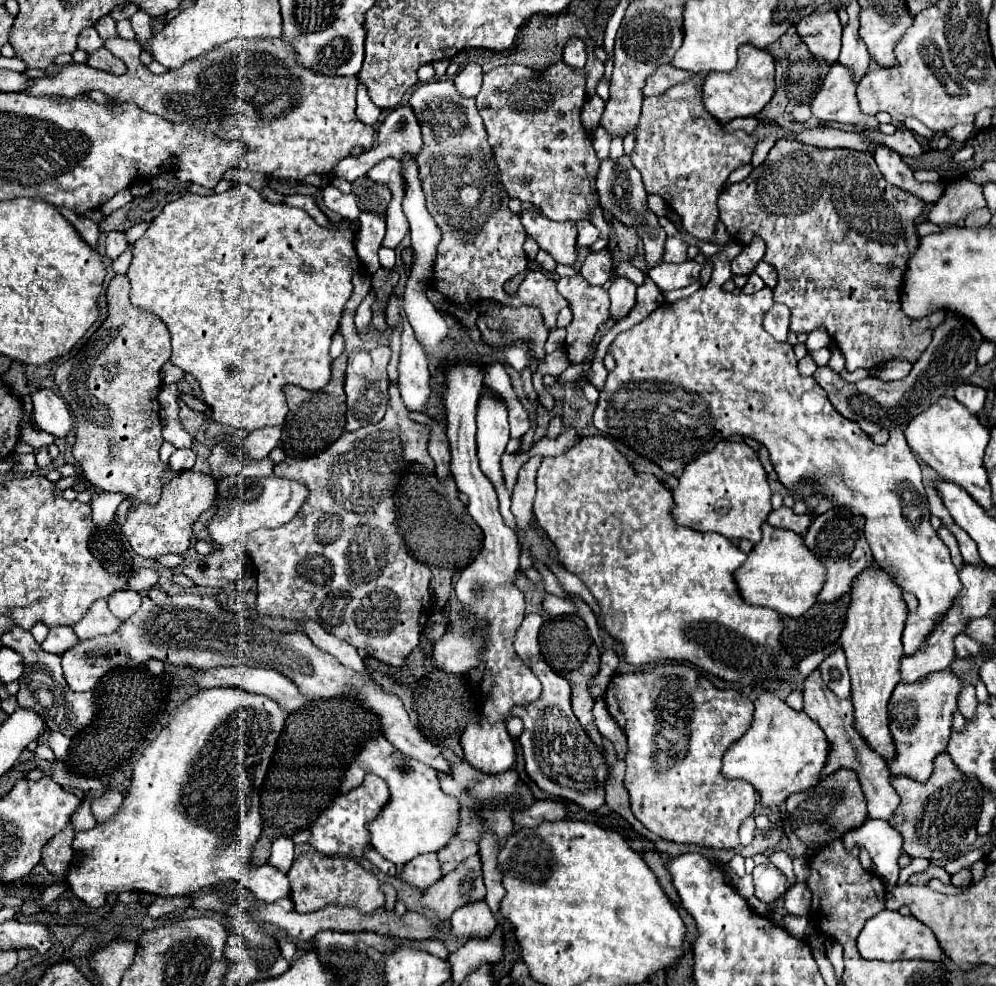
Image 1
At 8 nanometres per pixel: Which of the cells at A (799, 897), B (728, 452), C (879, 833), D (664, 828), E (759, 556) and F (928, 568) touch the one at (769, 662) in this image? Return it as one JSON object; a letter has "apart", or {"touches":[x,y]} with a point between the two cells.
{"A":"apart","B":{"touches":[694,528]},"C":"apart","D":{"touches":[675,661]},"E":{"touches":[738,590]},"F":{"touches":[608,438]}}

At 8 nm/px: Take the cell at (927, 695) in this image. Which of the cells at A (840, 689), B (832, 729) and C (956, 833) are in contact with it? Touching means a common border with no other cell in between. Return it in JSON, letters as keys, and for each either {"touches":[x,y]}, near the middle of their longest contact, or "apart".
{"A":"apart","B":{"touches":[887,768]},"C":{"touches":[929,775]}}

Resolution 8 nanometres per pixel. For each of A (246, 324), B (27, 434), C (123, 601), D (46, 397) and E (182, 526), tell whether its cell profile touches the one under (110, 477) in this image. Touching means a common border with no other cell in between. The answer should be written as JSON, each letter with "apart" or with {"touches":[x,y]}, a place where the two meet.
{"A":{"touches":[151,314]},"B":"apart","C":"apart","D":{"touches":[69,410]},"E":{"touches":[148,502]}}

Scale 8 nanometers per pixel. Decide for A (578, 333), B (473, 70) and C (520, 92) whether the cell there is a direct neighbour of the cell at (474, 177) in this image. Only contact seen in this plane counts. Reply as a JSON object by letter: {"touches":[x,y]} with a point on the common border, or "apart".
{"A":{"touches":[561,293]},"B":{"touches":[458,92]},"C":{"touches":[490,149]}}

